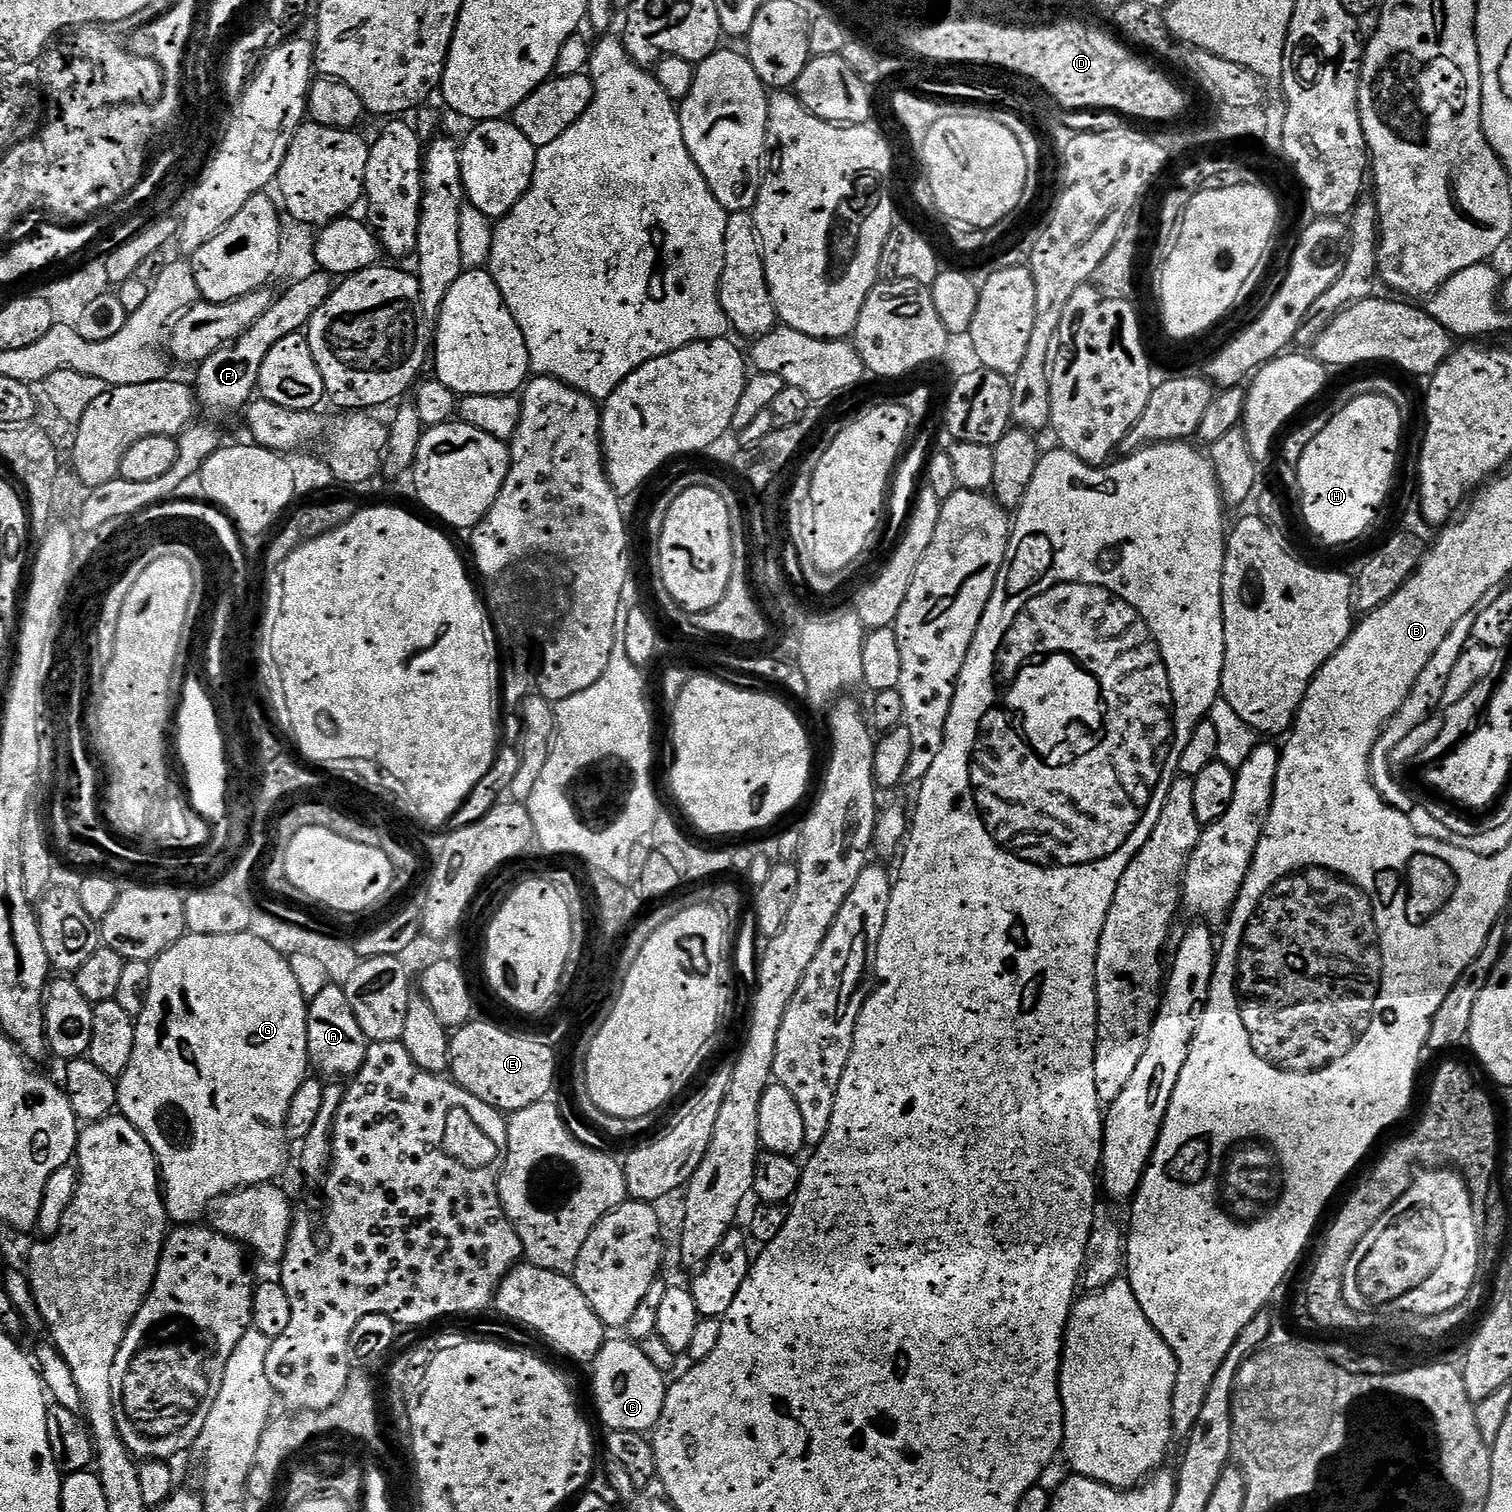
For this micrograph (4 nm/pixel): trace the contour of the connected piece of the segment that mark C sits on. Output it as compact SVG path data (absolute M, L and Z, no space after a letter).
M627 1338L605 1339L591 1368L592 1392L596 1395L596 1408L600 1411L600 1420L605 1424L605 1429L651 1433L660 1421L669 1381L665 1373L660 1372L650 1358L646 1358L643 1347Z

